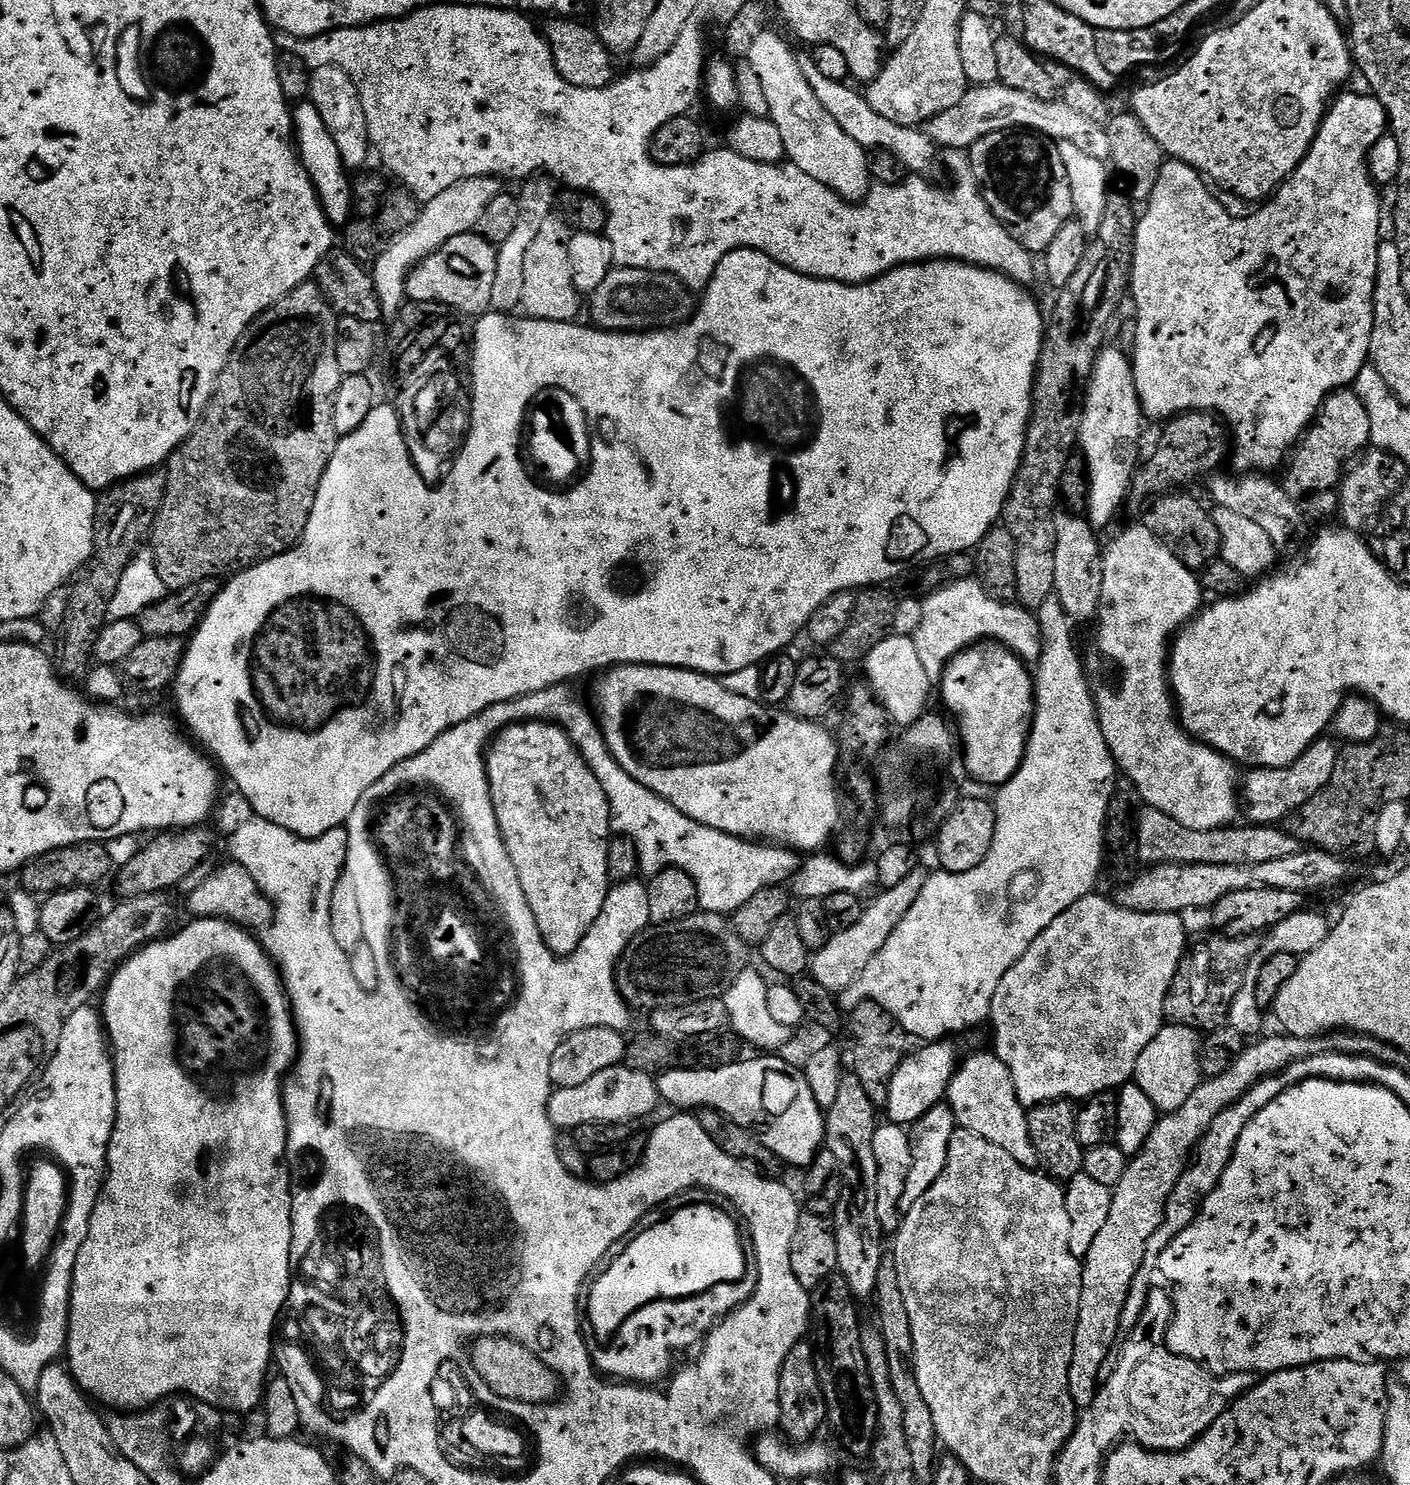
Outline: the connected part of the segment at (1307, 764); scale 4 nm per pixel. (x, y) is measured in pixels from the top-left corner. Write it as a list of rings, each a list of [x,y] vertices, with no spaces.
[[[1321,738],[1315,740],[1296,761],[1285,768],[1253,767],[1248,777],[1242,780],[1242,812],[1249,824],[1279,825],[1295,814],[1318,790],[1330,782],[1330,774],[1334,774],[1334,766],[1338,762],[1341,749],[1336,748],[1335,739]]]

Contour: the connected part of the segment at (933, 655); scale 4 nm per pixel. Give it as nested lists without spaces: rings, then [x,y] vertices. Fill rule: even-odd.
[[[969,578],[947,584],[923,597],[923,602],[922,626],[918,626],[914,639],[918,659],[926,669],[926,678],[933,682],[943,677],[946,666],[959,652],[965,652],[973,644],[995,642],[1009,648],[1029,666],[1035,665],[1044,652],[1044,643],[1035,615],[1015,603],[995,600],[979,579]]]

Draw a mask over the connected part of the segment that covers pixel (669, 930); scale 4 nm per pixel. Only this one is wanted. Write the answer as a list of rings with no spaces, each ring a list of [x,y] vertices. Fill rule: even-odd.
[[[700,910],[695,916],[676,920],[672,924],[648,926],[644,931],[637,933],[617,963],[616,986],[625,1004],[633,1010],[677,1008],[703,1000],[719,1000],[744,969],[749,967],[748,952],[750,946],[737,934],[727,915]]]

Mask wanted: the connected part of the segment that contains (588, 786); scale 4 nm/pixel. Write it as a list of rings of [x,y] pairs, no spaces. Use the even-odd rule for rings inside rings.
[[[526,720],[523,724],[509,724],[491,741],[486,752],[488,785],[492,791],[494,810],[500,827],[500,837],[504,839],[506,850],[510,854],[510,862],[514,862],[514,870],[518,870],[518,882],[522,882],[522,894],[526,894],[526,902],[530,902],[530,910],[534,910],[534,918],[538,922],[538,930],[546,942],[548,949],[556,956],[571,956],[581,951],[586,934],[594,926],[594,922],[602,914],[603,904],[607,900],[610,889],[608,878],[608,846],[614,836],[612,827],[612,807],[608,801],[602,782],[590,770],[572,740],[557,724],[549,724],[542,720]]]

